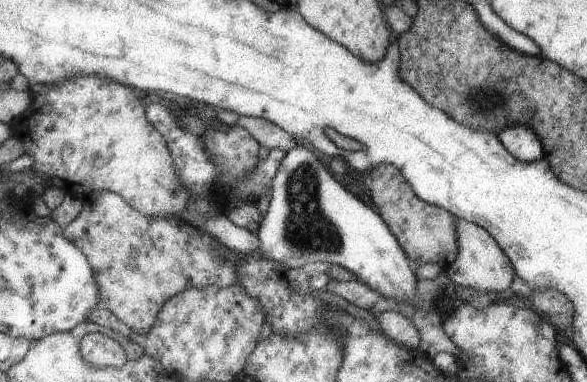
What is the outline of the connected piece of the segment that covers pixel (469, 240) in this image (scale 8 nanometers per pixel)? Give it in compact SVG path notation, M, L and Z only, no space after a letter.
M456 218L455 224L456 245L459 245L459 251L456 253L456 259L446 267L450 285L470 287L478 292L493 291L502 294L508 292L510 283L514 279L515 270L512 269L507 254L495 242L495 238L487 230L472 222Z

